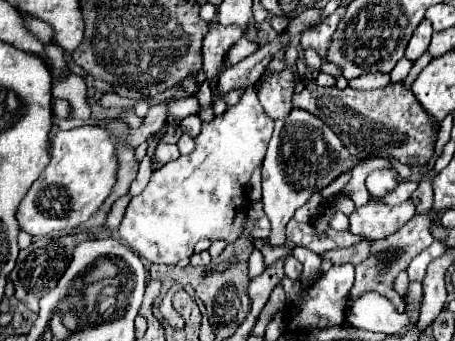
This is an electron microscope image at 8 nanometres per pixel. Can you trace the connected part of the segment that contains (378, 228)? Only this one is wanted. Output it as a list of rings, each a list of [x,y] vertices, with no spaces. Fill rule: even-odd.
[[[405,200],[397,206],[381,202],[367,202],[349,216],[349,232],[367,240],[381,240],[395,234],[403,224],[415,216],[413,200]]]

